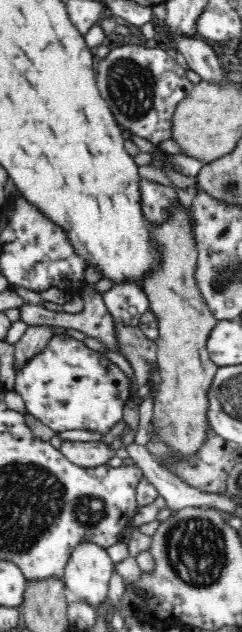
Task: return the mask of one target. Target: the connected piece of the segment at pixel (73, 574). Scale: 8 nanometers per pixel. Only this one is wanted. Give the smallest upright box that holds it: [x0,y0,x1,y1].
[63,541,114,610]

